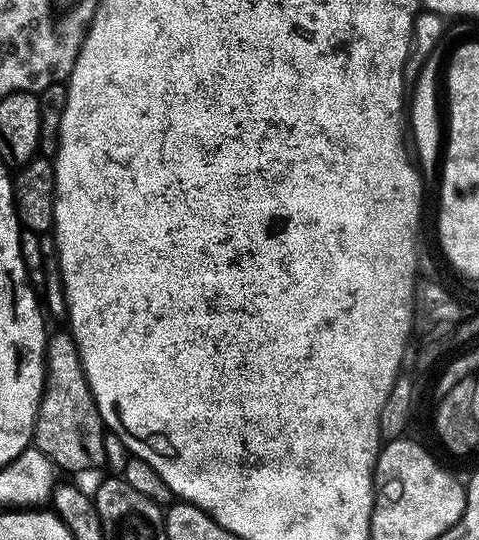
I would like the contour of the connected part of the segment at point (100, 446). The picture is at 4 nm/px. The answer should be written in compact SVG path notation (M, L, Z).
M52 333L47 340L43 395L39 401L39 411L35 421L34 449L41 451L60 471L95 470L107 458L107 446L103 443L103 434L105 435L105 427L97 404L93 400L93 392L87 383L77 344L72 340L70 333Z

